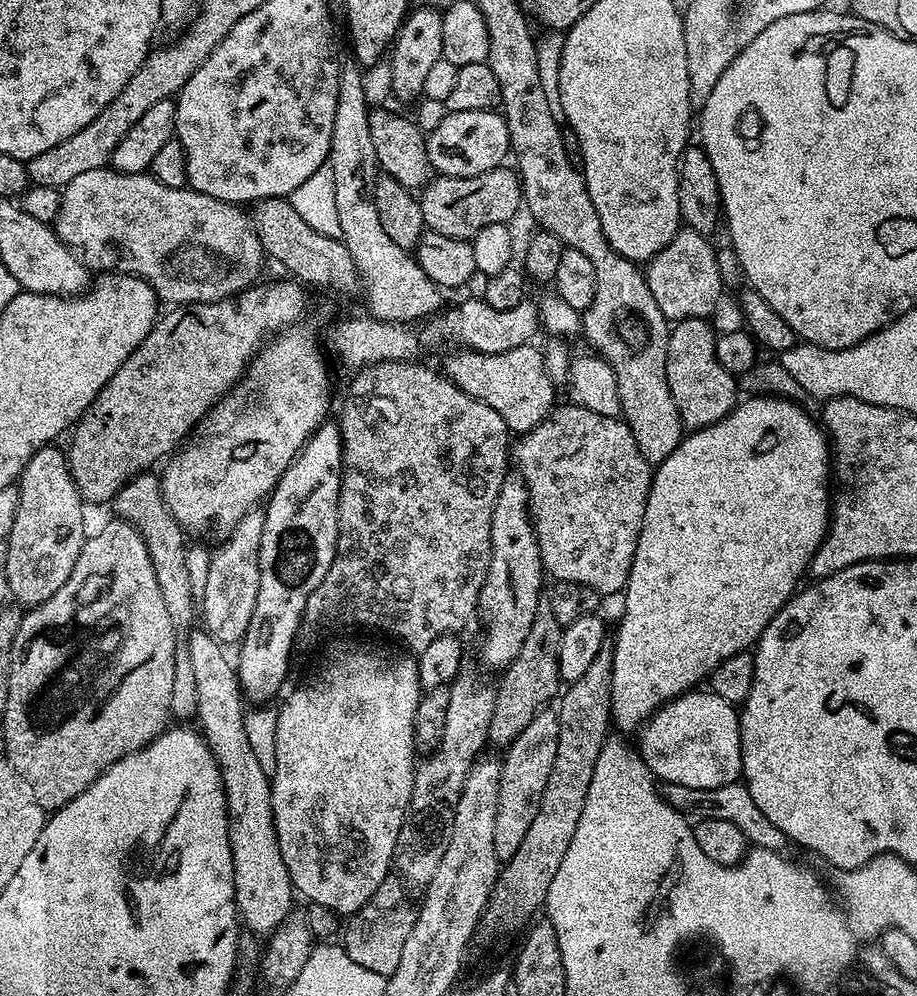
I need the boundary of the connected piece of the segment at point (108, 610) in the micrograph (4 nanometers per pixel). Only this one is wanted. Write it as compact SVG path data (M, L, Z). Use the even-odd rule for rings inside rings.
M116 518L113 521L97 536L89 535L85 539L78 554L78 562L74 562L74 570L70 570L70 578L66 578L62 587L51 598L46 598L46 602L29 607L22 618L22 626L18 626L18 634L14 634L14 650L10 658L10 694L6 698L6 714L2 717L2 752L24 785L32 791L36 801L46 810L61 808L66 806L66 802L78 798L78 794L90 787L111 764L157 740L170 724L170 694L174 687L174 625L166 610L166 601L162 598L161 587L158 586L154 565L142 534L125 520Z

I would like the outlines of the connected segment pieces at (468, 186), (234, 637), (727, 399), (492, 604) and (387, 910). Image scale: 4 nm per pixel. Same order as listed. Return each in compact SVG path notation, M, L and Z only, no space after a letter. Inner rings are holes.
M501 166L477 176L437 175L424 185L418 199L427 231L471 241L478 230L495 224L507 225L508 220L515 218L516 211L522 208L522 185L511 167Z
M253 510L247 512L237 524L227 533L228 541L217 552L213 551L208 558L206 586L202 593L204 599L204 624L208 635L213 636L223 644L239 645L246 634L246 626L250 626L250 618L254 614L254 606L258 602L258 554L262 546L262 528L264 512Z
M707 319L703 320L678 320L671 325L666 346L666 382L670 386L670 395L674 397L674 406L678 406L678 414L682 418L685 429L695 430L709 428L726 414L730 414L738 403L736 396L737 377L732 376L718 362L716 353L717 329L708 325Z
M518 474L505 476L502 490L498 490L494 514L490 518L490 546L490 570L486 570L478 609L479 615L484 615L485 632L480 660L488 668L503 670L512 665L514 658L518 658L518 650L522 650L522 641L542 603L540 587L546 581L538 538L528 511L528 491Z
M389 874L374 890L370 902L362 906L352 916L347 917L343 929L342 947L358 966L366 966L366 970L374 970L374 974L382 974L385 978L392 976L398 970L398 962L402 958L402 946L406 946L406 938L410 938L410 930L414 930L414 922L418 911L417 905L412 904L409 889L399 875Z

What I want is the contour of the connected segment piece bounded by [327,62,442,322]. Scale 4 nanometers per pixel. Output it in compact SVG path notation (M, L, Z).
M345 63L338 78L338 110L334 112L334 134L330 138L327 163L334 170L334 202L338 202L338 226L342 226L340 239L354 258L360 288L368 303L367 315L373 320L420 322L441 311L442 290L422 270L415 255L398 246L382 230L372 201L372 185L376 183L380 164L370 138L369 111L361 65Z

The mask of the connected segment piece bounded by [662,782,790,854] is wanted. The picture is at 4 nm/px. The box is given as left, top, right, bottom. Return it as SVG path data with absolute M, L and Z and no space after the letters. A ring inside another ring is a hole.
M743 782L714 786L714 790L694 790L690 786L670 784L663 789L662 795L668 805L678 809L681 816L702 820L718 818L722 822L734 822L734 826L738 826L738 830L742 830L742 834L748 839L749 845L781 854L787 853L787 848L790 848L788 836L782 834L782 830L778 830L778 826L774 826L774 822L770 822L770 818L766 818L762 810L758 810L754 798L750 798L750 790Z

